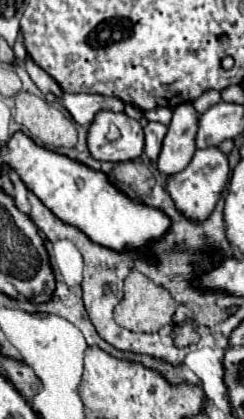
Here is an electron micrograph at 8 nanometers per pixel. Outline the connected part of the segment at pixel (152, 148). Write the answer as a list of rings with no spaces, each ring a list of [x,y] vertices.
[[[149,122],[143,130],[145,130],[145,154],[155,162],[161,150],[161,142],[167,134],[167,126],[159,122]]]

